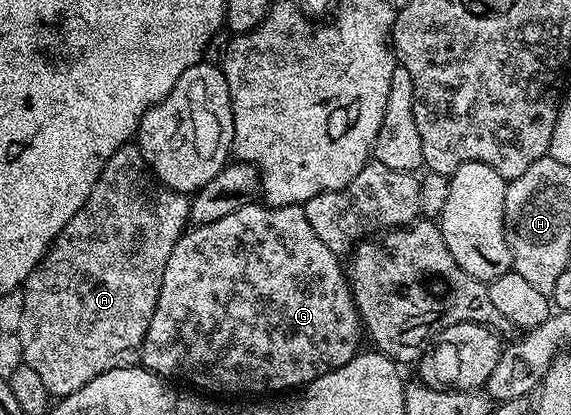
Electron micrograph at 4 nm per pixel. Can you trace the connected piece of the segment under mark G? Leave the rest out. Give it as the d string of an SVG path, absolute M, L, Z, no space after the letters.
M253 203L234 211L234 215L225 215L223 219L217 219L214 223L189 228L178 239L174 251L170 251L170 260L166 262L166 275L162 275L162 287L158 295L158 303L154 307L154 319L150 319L144 346L140 348L139 364L165 379L181 377L182 380L197 385L200 388L197 390L207 391L209 394L276 393L275 395L280 395L285 391L295 391L309 385L314 379L350 363L350 359L356 356L361 348L362 322L340 261L341 258L332 253L330 247L326 247L326 243L318 239L318 235L314 235L314 227L310 227L310 219L306 219L303 208L299 205L271 206L267 203Z

